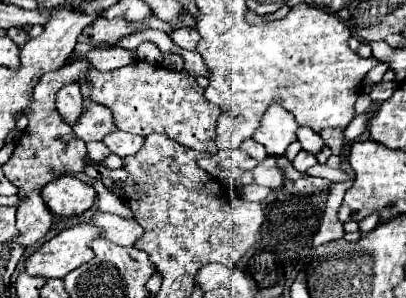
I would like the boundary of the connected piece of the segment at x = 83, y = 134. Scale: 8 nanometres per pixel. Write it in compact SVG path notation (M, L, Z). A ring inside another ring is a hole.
M86 80L80 82L82 94L86 96L86 106L88 110L84 112L82 120L78 124L72 126L74 134L80 136L84 142L92 142L92 140L102 140L102 136L106 136L106 132L114 132L114 122L110 116L108 108L102 108L100 104L94 104L90 100L90 84Z

